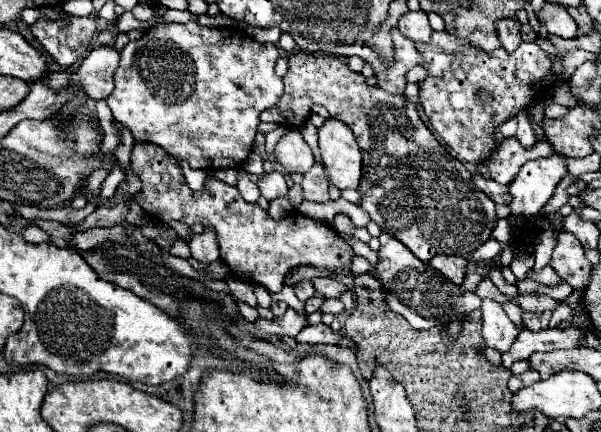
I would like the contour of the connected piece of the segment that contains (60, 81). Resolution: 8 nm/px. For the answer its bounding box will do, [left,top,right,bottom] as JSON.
[44,45,118,101]

